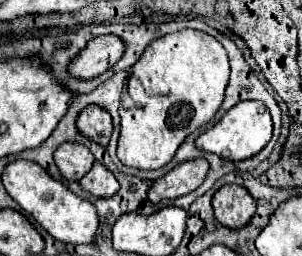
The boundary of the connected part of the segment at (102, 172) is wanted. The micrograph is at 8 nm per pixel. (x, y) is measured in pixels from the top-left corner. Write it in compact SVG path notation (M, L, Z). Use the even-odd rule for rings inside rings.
M94 162L92 170L80 180L82 188L94 196L100 198L110 198L118 192L118 180L114 178L114 174L102 164L102 162Z

